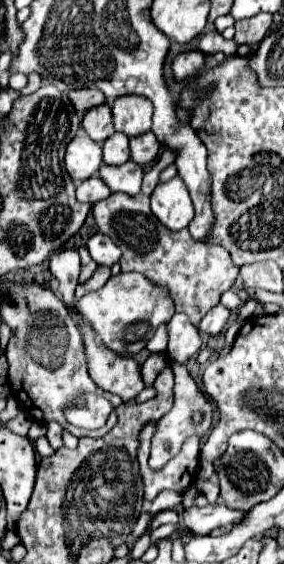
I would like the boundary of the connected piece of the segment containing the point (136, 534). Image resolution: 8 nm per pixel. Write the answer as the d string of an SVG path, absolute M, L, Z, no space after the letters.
M142 512L140 514L140 517L138 517L134 524L134 531L132 532L132 535L128 537L128 543L126 543L128 547L132 547L132 545L134 545L134 541L148 531L151 518L152 514L150 512Z

